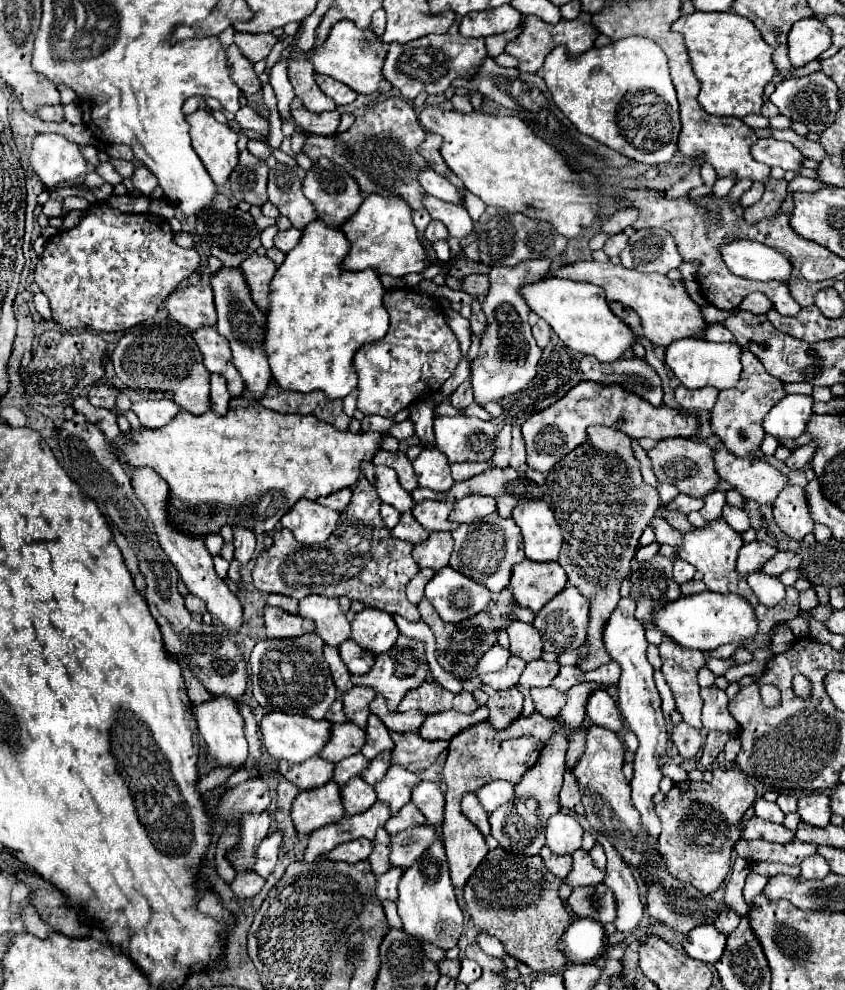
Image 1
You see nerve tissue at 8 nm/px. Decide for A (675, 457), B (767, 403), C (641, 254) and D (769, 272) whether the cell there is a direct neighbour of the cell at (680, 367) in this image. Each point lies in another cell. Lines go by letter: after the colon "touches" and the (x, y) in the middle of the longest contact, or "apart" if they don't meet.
A: apart
B: touches (739, 375)
C: apart
D: apart

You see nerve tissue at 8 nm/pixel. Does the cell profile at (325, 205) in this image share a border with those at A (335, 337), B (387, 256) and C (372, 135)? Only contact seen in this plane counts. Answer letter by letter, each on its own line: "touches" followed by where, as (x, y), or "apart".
A: touches (326, 224)
B: touches (355, 213)
C: touches (344, 169)

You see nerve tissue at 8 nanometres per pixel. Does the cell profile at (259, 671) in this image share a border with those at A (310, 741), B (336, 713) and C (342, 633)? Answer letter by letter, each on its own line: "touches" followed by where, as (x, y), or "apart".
A: touches (295, 714)
B: touches (329, 707)
C: touches (320, 637)

